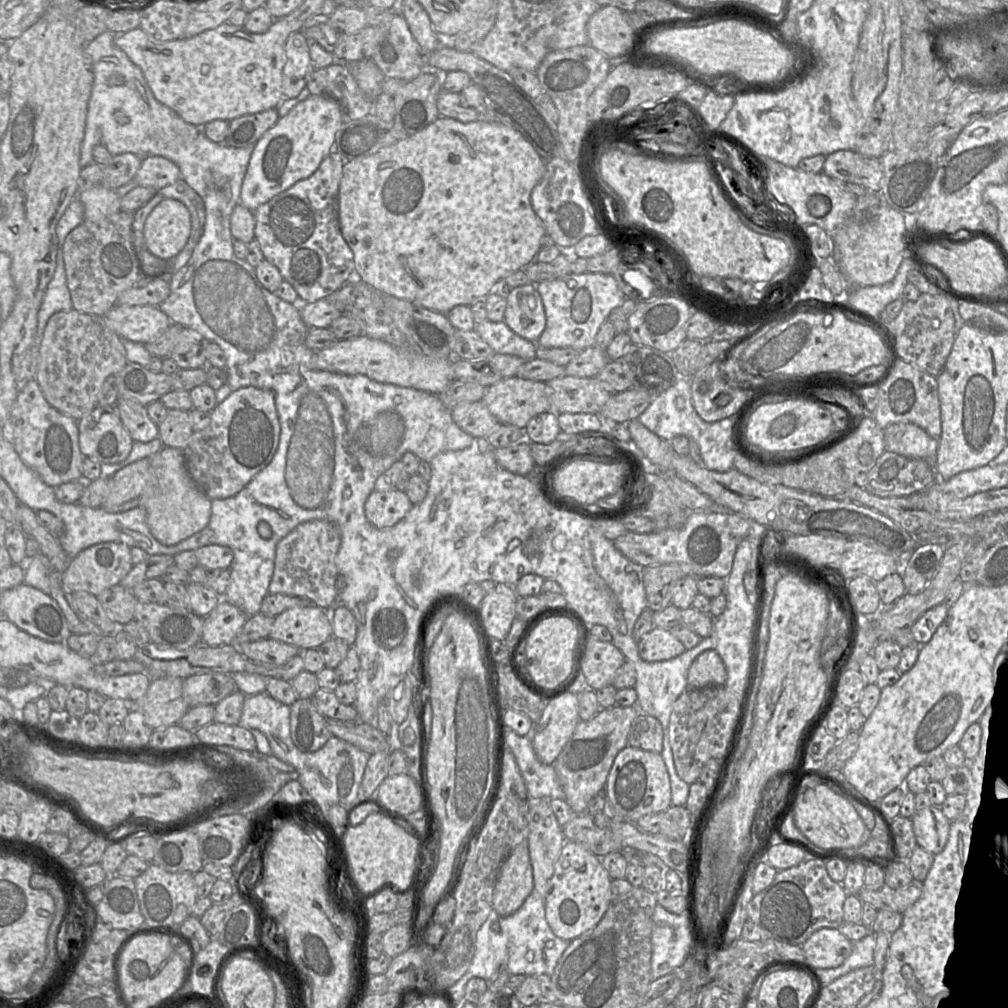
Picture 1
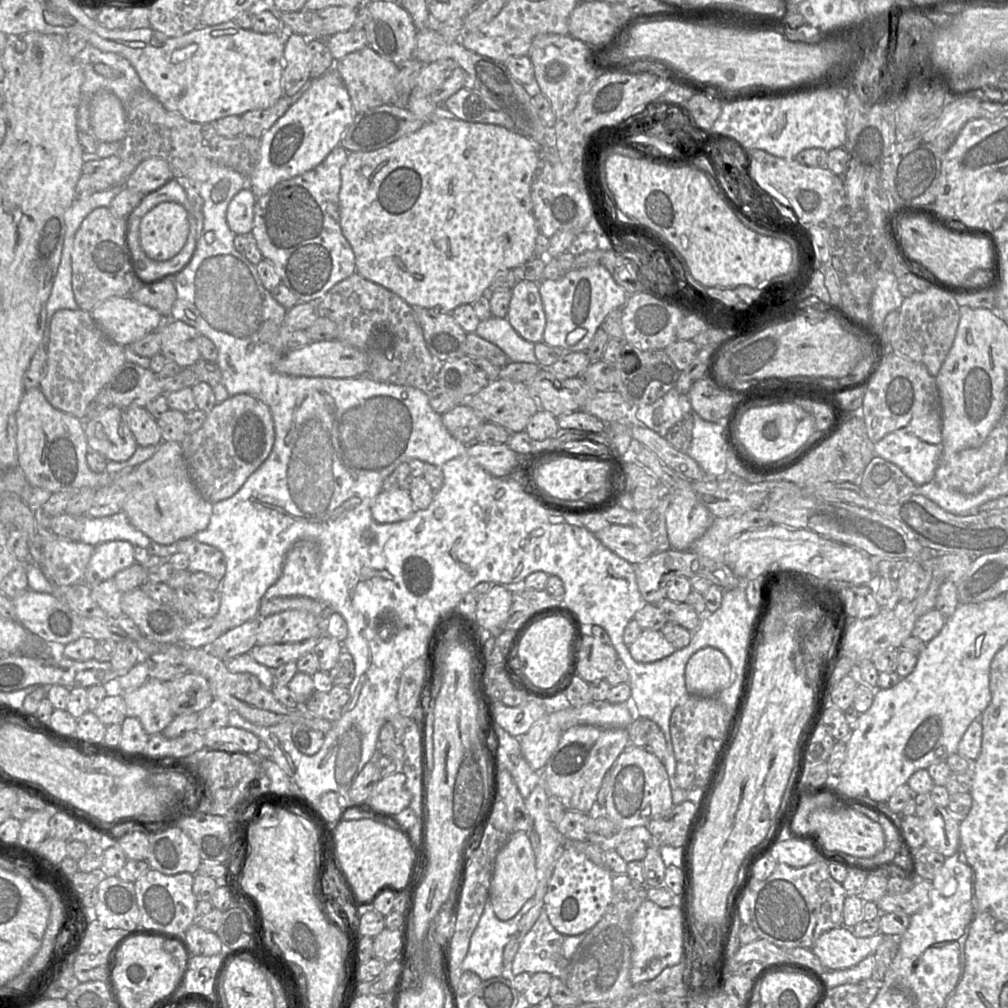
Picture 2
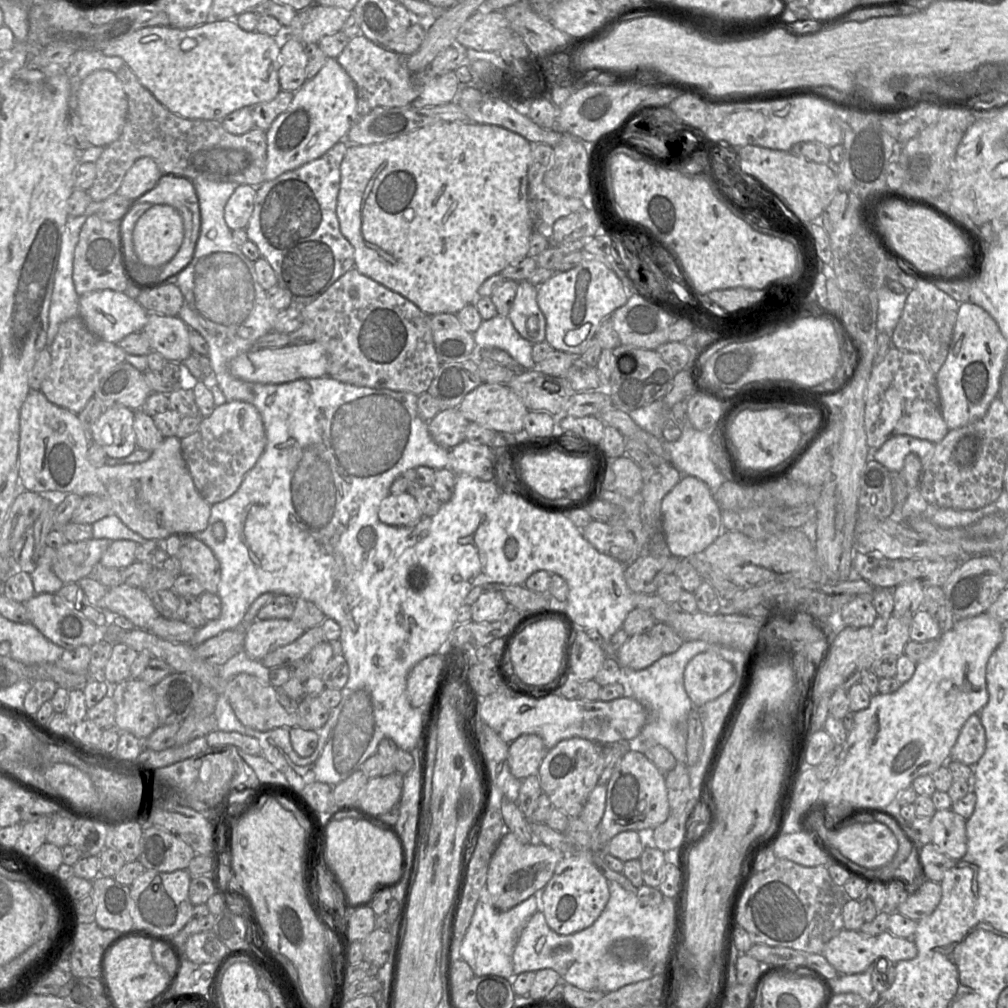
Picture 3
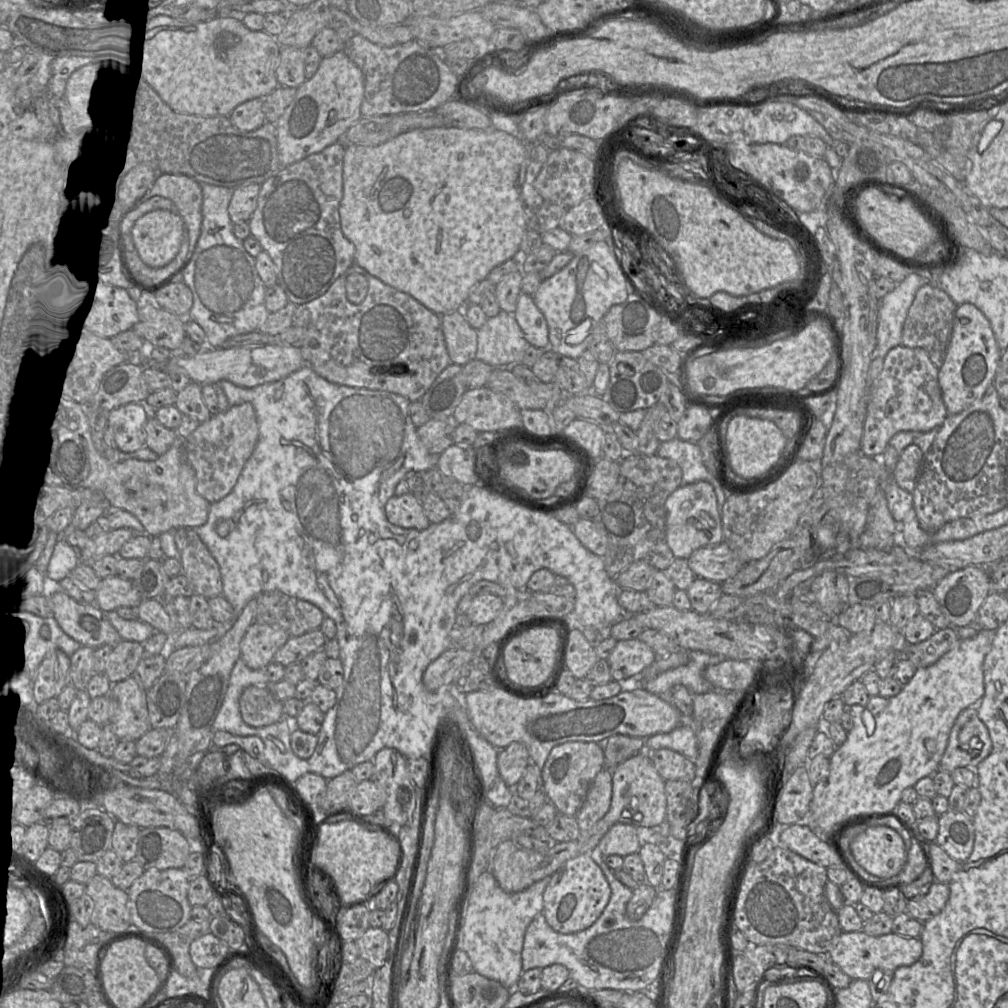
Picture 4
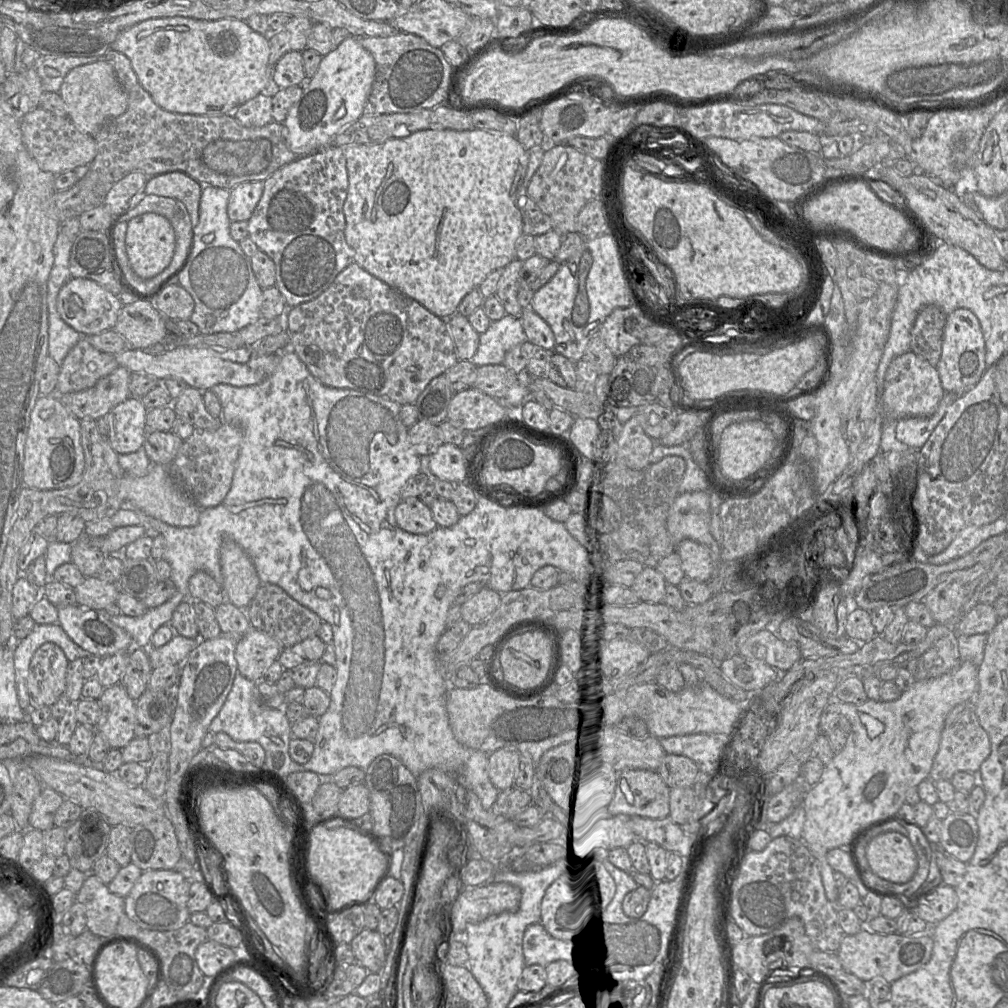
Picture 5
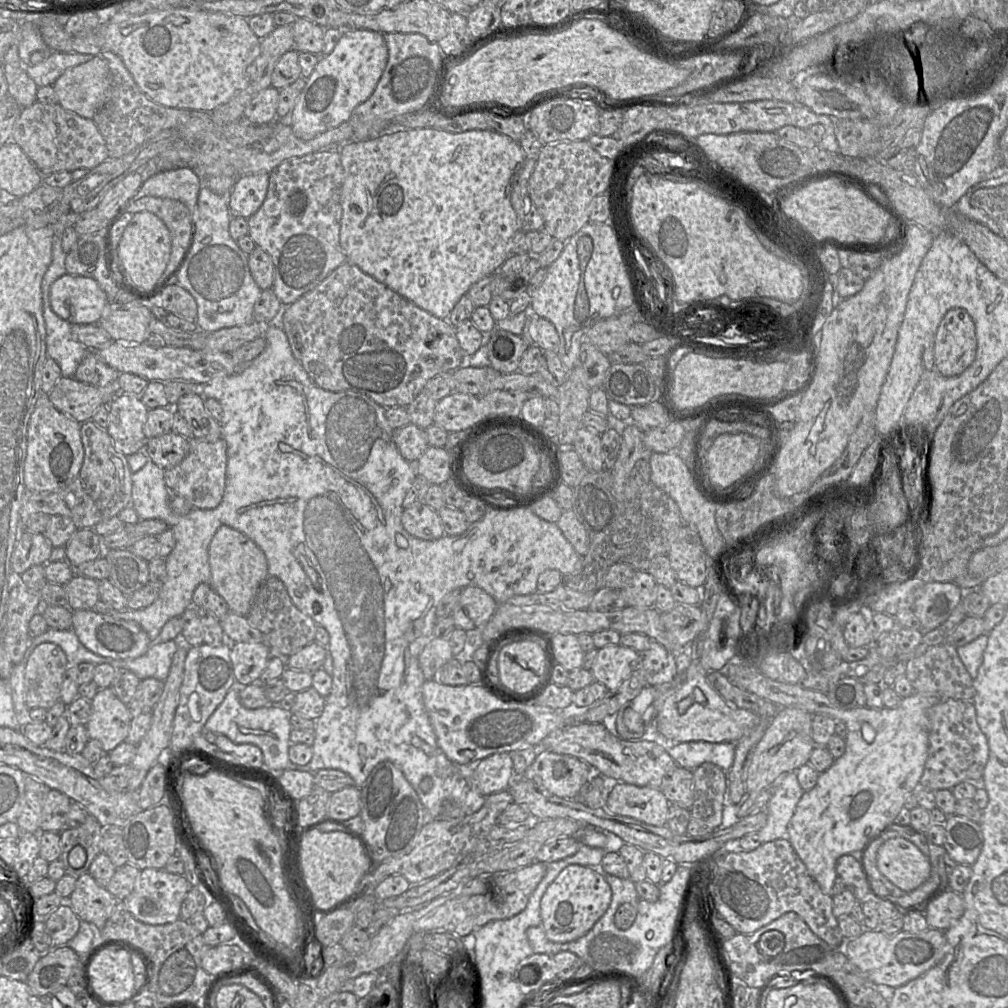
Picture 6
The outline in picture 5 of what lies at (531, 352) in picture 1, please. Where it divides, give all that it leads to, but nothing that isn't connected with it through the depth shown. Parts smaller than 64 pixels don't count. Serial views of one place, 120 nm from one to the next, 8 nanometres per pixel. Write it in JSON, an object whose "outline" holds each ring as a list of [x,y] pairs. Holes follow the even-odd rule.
{"outline":[[[505,314],[501,319],[492,321],[488,329],[479,335],[479,344],[475,354],[469,360],[475,366],[502,364],[506,353],[514,346],[527,340],[520,317]]]}

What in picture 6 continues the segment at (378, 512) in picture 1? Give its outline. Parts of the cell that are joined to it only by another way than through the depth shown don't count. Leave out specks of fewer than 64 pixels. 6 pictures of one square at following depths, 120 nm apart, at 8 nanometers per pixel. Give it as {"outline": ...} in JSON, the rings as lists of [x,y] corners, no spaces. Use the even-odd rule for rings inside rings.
{"outline":[[[425,503],[404,509],[401,523],[410,535],[419,539],[437,540],[445,535],[438,512]]]}

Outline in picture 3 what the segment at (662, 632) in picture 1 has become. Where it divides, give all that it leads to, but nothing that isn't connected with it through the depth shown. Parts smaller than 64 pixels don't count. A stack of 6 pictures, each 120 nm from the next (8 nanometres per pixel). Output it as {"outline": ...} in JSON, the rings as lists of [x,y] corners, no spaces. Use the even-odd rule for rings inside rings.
{"outline":[[[649,634],[630,636],[615,655],[621,667],[633,670],[645,669],[662,656],[660,643]]]}

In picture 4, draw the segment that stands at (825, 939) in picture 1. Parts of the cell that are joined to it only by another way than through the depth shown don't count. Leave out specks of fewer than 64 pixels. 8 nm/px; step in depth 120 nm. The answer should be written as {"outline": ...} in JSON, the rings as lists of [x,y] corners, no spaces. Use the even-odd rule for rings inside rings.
{"outline":[[[864,931],[842,932],[829,951],[829,958],[852,980],[869,980],[877,969],[895,971],[901,966],[917,962],[923,952],[919,937],[905,937],[895,933],[871,936]]]}

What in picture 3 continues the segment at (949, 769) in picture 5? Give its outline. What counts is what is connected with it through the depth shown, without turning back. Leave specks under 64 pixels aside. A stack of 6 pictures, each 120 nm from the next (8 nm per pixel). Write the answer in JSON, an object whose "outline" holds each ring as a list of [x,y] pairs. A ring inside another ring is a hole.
{"outline":[[[981,709],[964,722],[958,738],[950,751],[950,760],[975,766],[986,749],[986,734],[981,722]]]}

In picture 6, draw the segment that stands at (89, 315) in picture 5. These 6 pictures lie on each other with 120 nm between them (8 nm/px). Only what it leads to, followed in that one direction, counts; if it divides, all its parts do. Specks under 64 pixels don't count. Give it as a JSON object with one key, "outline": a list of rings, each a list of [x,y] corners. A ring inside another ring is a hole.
{"outline":[[[66,273],[50,287],[53,312],[70,324],[97,324],[109,300],[92,278]]]}

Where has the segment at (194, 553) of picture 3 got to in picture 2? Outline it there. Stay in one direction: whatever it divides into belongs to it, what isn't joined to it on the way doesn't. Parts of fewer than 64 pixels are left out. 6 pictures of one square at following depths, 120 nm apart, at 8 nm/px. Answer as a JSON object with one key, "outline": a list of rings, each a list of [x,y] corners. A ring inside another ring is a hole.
{"outline":[[[193,537],[176,542],[178,552],[189,558],[188,570],[191,573],[204,572],[213,578],[222,581],[226,572],[226,559],[224,554],[214,546],[200,543]]]}

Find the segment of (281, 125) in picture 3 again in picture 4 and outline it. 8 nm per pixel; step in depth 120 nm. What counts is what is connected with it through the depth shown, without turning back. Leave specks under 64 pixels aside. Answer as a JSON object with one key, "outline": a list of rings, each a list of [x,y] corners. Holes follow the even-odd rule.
{"outline":[[[339,50],[321,59],[315,74],[296,90],[294,100],[275,123],[277,148],[282,168],[340,141],[347,130],[362,118],[364,77],[361,69]]]}

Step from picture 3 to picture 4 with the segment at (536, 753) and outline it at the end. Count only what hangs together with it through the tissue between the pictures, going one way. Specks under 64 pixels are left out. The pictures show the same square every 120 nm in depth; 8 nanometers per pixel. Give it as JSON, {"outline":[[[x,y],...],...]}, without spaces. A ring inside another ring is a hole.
{"outline":[[[512,742],[503,749],[498,749],[497,768],[500,777],[510,788],[514,788],[531,762],[527,748]]]}

